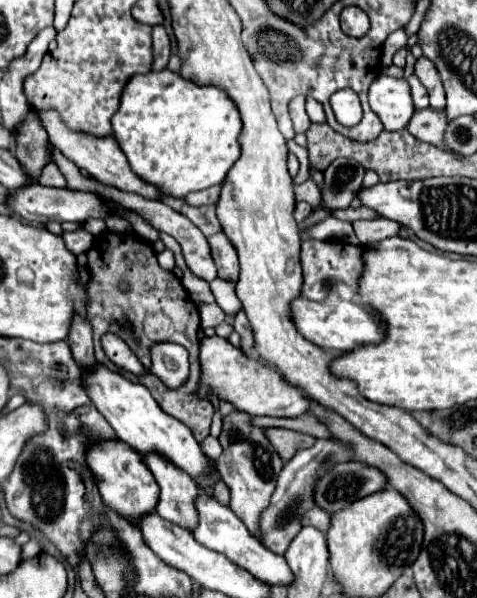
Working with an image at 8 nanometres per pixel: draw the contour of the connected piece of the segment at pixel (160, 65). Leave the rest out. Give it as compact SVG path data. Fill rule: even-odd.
M162 25L152 27L152 71L162 71L170 57L170 39Z

